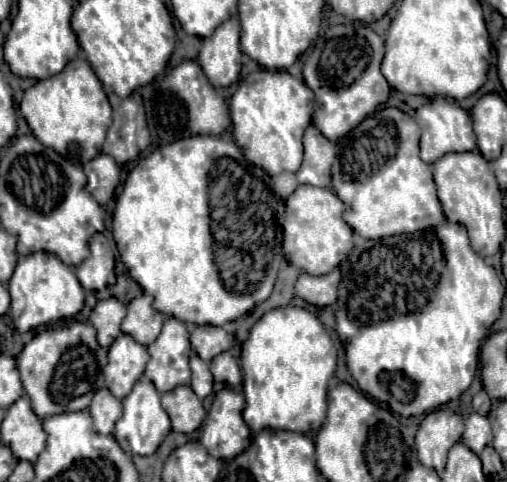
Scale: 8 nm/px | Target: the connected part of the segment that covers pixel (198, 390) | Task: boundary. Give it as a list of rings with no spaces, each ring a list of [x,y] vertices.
[[[191,354],[191,388],[201,400],[213,390],[213,376],[209,364],[203,362],[197,354]]]

